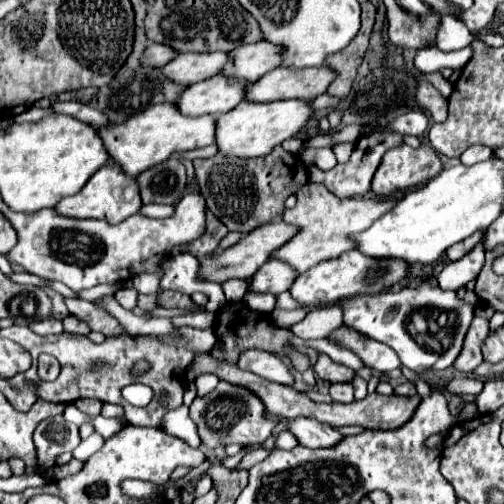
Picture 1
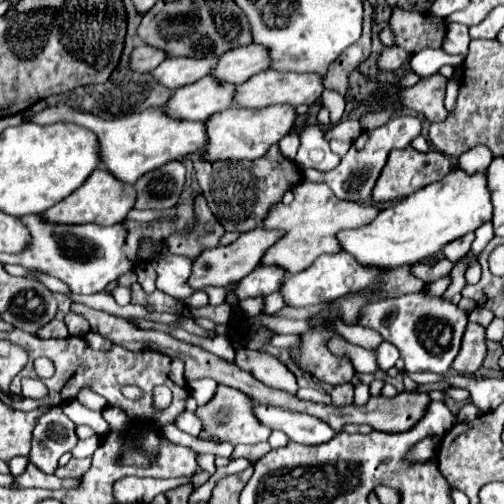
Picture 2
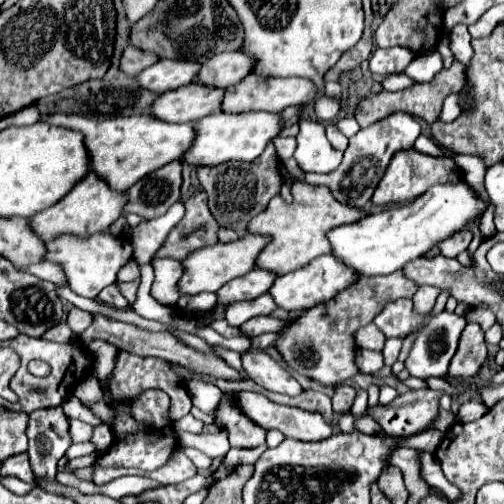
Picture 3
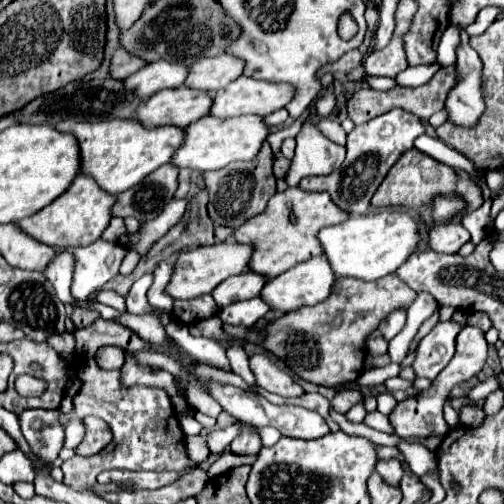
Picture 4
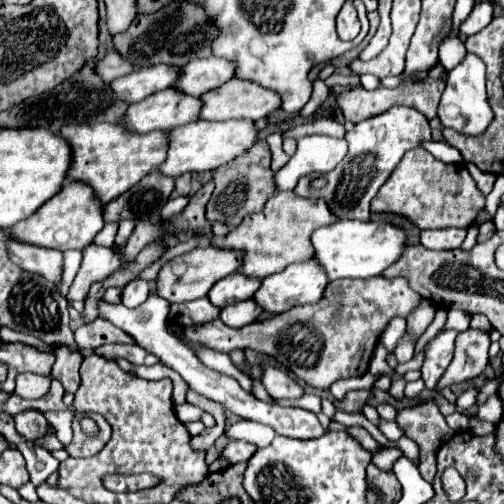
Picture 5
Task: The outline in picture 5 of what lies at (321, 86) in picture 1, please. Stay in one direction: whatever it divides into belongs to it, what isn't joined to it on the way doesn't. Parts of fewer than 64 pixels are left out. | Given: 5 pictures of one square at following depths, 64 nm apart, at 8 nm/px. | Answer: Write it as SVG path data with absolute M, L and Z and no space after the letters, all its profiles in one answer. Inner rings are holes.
M232 78L220 88L200 96L200 120L260 120L280 106L274 90L262 88L250 80Z

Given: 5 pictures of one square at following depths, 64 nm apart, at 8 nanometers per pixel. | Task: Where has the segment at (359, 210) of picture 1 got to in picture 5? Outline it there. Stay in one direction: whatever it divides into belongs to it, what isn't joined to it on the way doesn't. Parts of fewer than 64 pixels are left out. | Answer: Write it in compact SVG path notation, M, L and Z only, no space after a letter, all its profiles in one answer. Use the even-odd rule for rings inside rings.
M276 192L262 212L244 216L240 228L230 230L226 236L214 236L210 244L224 250L240 250L242 264L238 272L262 280L274 272L284 270L292 262L306 262L308 258L312 258L314 248L310 244L310 234L316 228L328 226L332 222L336 222L336 218L330 214L322 198L308 200L294 196L294 192Z

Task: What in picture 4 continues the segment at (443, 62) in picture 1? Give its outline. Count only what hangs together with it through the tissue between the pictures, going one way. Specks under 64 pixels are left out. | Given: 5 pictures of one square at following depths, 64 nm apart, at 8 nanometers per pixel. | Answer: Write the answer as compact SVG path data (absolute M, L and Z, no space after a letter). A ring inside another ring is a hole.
M434 62L430 66L410 66L404 72L400 72L394 80L398 86L418 86L418 84L428 82L438 68L440 68L438 62Z

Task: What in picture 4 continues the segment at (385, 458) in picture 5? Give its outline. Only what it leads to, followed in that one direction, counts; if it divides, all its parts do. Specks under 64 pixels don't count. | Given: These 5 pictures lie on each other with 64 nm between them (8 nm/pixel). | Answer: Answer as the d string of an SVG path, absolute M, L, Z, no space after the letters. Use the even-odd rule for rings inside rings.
M388 458L388 460L378 460L376 464L378 474L388 482L388 484L398 484L402 478L402 464L398 458Z

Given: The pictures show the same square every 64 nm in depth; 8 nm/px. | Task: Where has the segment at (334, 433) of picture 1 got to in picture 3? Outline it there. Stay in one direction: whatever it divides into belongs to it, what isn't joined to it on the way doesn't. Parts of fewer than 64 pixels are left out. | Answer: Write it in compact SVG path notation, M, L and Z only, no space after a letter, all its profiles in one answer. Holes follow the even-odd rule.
M236 392L232 400L234 400L234 406L252 422L256 422L266 430L276 428L286 438L316 442L316 440L328 438L334 432L334 428L326 424L318 412L308 412L296 406L274 404L262 394Z

